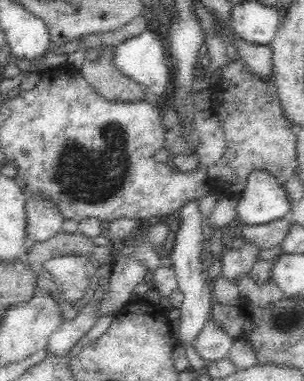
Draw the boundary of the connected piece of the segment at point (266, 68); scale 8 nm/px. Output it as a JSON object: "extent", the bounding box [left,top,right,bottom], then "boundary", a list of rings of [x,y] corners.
{"extent":[232,33,273,80],"boundary":[[[233,33],[232,38],[234,38],[234,46],[238,50],[240,60],[251,72],[262,76],[264,80],[267,80],[267,76],[268,78],[273,77],[270,45],[245,42],[237,33]]]}

